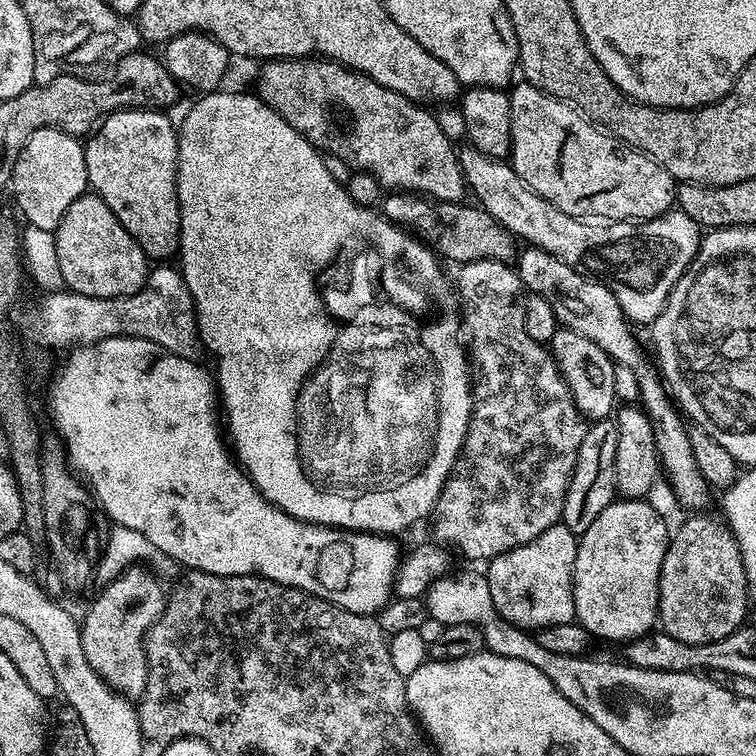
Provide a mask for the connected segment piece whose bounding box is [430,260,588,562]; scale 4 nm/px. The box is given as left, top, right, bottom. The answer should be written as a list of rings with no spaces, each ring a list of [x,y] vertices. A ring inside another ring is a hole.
[[[475,260],[469,264],[459,265],[460,290],[458,286],[458,300],[465,304],[464,320],[468,323],[468,336],[466,332],[466,355],[474,369],[472,381],[472,413],[470,414],[470,426],[466,430],[464,445],[460,451],[460,457],[452,467],[448,475],[448,481],[444,483],[442,494],[438,502],[432,507],[430,523],[432,523],[431,539],[437,545],[451,550],[457,557],[465,556],[468,560],[481,560],[487,562],[493,560],[498,554],[506,554],[550,530],[550,526],[561,523],[564,514],[564,499],[566,490],[570,486],[570,478],[574,474],[574,466],[578,458],[578,450],[582,446],[582,438],[588,433],[588,424],[584,416],[574,406],[574,398],[562,378],[562,374],[556,368],[556,360],[551,351],[543,344],[536,344],[530,334],[526,334],[526,322],[524,321],[524,297],[526,289],[511,263],[498,260]]]

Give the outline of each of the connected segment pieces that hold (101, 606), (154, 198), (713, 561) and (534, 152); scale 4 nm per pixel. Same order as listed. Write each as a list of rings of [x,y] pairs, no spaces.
[[[125,570],[116,580],[99,589],[100,597],[82,616],[80,637],[86,650],[86,662],[109,684],[112,691],[136,702],[144,695],[144,679],[148,676],[148,663],[144,638],[154,622],[164,612],[166,588],[151,571]]]
[[[122,108],[112,112],[87,137],[84,144],[86,174],[91,191],[102,197],[106,206],[114,210],[118,222],[138,242],[145,256],[152,262],[168,262],[180,251],[180,203],[178,202],[178,154],[180,138],[177,125],[172,125],[169,113],[155,108]]]
[[[692,514],[689,520],[684,520],[680,524],[680,529],[671,533],[668,541],[668,549],[666,550],[666,558],[662,562],[662,570],[660,571],[660,611],[658,613],[659,627],[666,633],[670,634],[670,638],[678,638],[678,642],[683,644],[709,644],[710,642],[718,642],[722,638],[726,638],[730,634],[734,634],[744,623],[744,615],[748,612],[748,572],[744,569],[746,564],[745,557],[740,554],[740,547],[734,538],[731,528],[719,515],[704,516],[708,514]]]
[[[520,82],[516,89],[511,89],[508,101],[512,107],[512,168],[518,174],[518,178],[522,178],[526,186],[530,186],[530,190],[546,198],[546,202],[558,206],[558,210],[577,218],[599,218],[604,222],[639,222],[661,216],[675,205],[678,182],[657,160],[651,160],[638,148],[623,144],[566,101],[546,94],[527,82]]]

